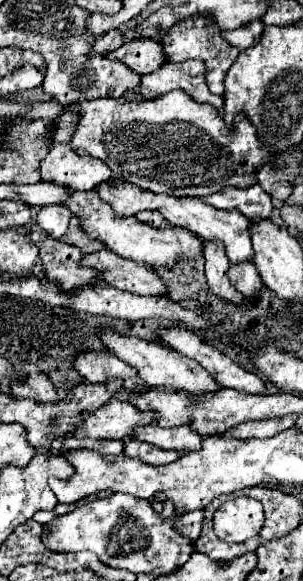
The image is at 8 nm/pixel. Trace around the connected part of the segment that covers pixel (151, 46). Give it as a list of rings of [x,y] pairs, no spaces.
[[[134,38],[126,44],[126,56],[122,60],[136,74],[148,74],[160,68],[166,62],[166,56],[160,48],[160,42],[152,38]]]

